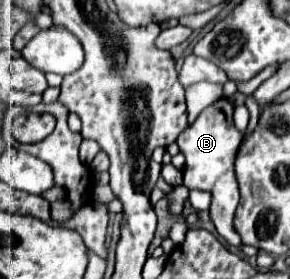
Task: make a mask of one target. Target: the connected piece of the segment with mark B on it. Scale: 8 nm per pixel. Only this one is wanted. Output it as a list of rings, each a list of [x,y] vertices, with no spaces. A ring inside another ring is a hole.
[[[218,99],[216,103],[208,105],[198,119],[194,121],[192,127],[188,127],[184,133],[180,133],[178,137],[178,147],[180,151],[186,155],[186,165],[182,169],[184,173],[184,185],[188,189],[200,189],[200,191],[208,191],[212,195],[212,203],[210,203],[210,219],[216,225],[216,231],[224,237],[224,240],[232,246],[239,247],[241,238],[236,229],[234,229],[234,213],[240,201],[240,193],[238,193],[238,181],[236,181],[236,173],[234,173],[234,157],[236,151],[242,143],[244,133],[238,131],[234,127],[232,121],[232,111],[234,105],[228,99]]]

